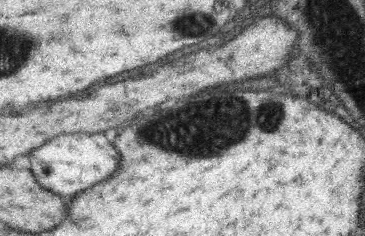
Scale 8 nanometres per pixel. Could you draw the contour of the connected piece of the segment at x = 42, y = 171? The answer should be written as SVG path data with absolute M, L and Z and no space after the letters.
M103 132L100 133L62 133L58 137L34 149L29 154L31 169L36 174L38 182L60 194L64 198L71 199L79 193L96 187L98 183L104 183L116 175L116 171L122 165L120 151L106 139Z

